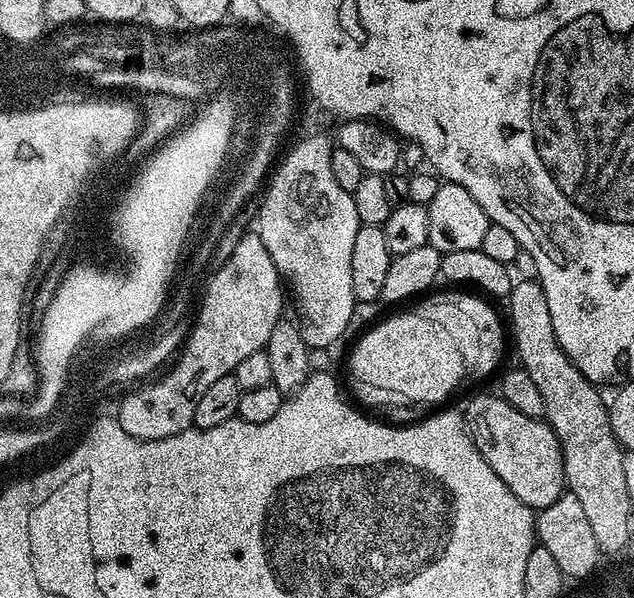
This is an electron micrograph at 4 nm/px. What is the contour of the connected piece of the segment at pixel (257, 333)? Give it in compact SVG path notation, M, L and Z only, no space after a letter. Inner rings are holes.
M252 230L233 246L224 265L209 278L208 285L203 286L202 294L203 290L196 325L187 333L175 357L176 365L161 380L138 389L121 402L118 419L126 434L139 440L161 440L193 427L198 398L202 398L203 392L218 382L218 378L232 375L242 358L265 351L270 330L285 315L286 292L281 275L262 238Z

